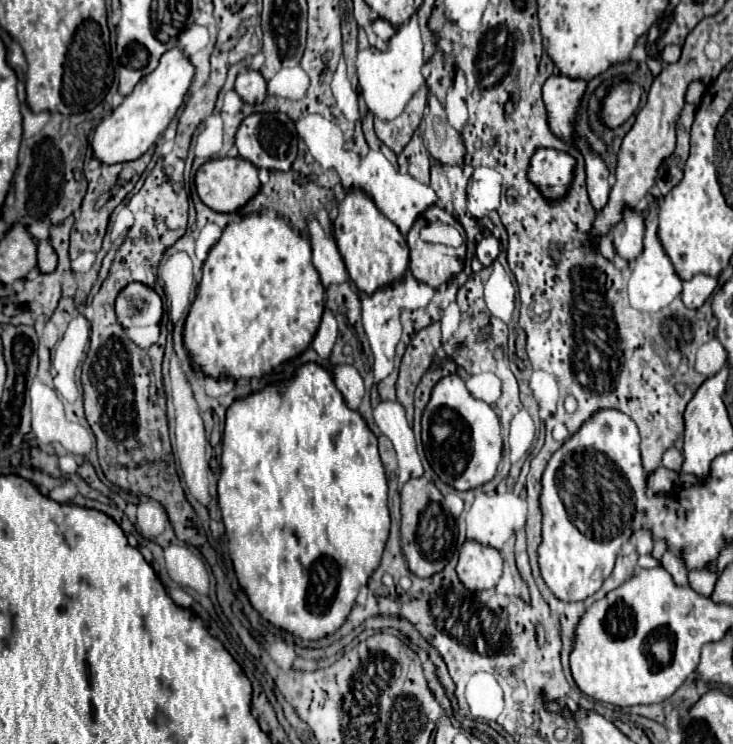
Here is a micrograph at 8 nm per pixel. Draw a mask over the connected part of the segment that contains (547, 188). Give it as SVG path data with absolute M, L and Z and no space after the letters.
M541 147L531 155L527 179L539 189L543 199L555 203L567 195L575 165L577 163L569 153Z

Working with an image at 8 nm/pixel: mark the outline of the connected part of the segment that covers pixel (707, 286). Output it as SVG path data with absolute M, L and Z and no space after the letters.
M695 275L693 279L689 281L683 281L683 303L687 309L699 309L707 297L715 291L717 287L717 279L711 277L711 275Z

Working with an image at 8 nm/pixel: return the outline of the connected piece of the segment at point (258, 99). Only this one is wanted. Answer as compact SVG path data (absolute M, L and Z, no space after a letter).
M243 71L237 75L235 81L235 91L239 93L239 97L245 103L263 103L265 95L267 95L267 81L263 79L263 75L259 71Z

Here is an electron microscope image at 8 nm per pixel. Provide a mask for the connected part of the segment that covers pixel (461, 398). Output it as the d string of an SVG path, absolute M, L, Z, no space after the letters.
M459 375L441 379L423 411L423 449L439 479L457 491L469 491L491 481L501 461L503 439L499 417L491 405L475 399Z

